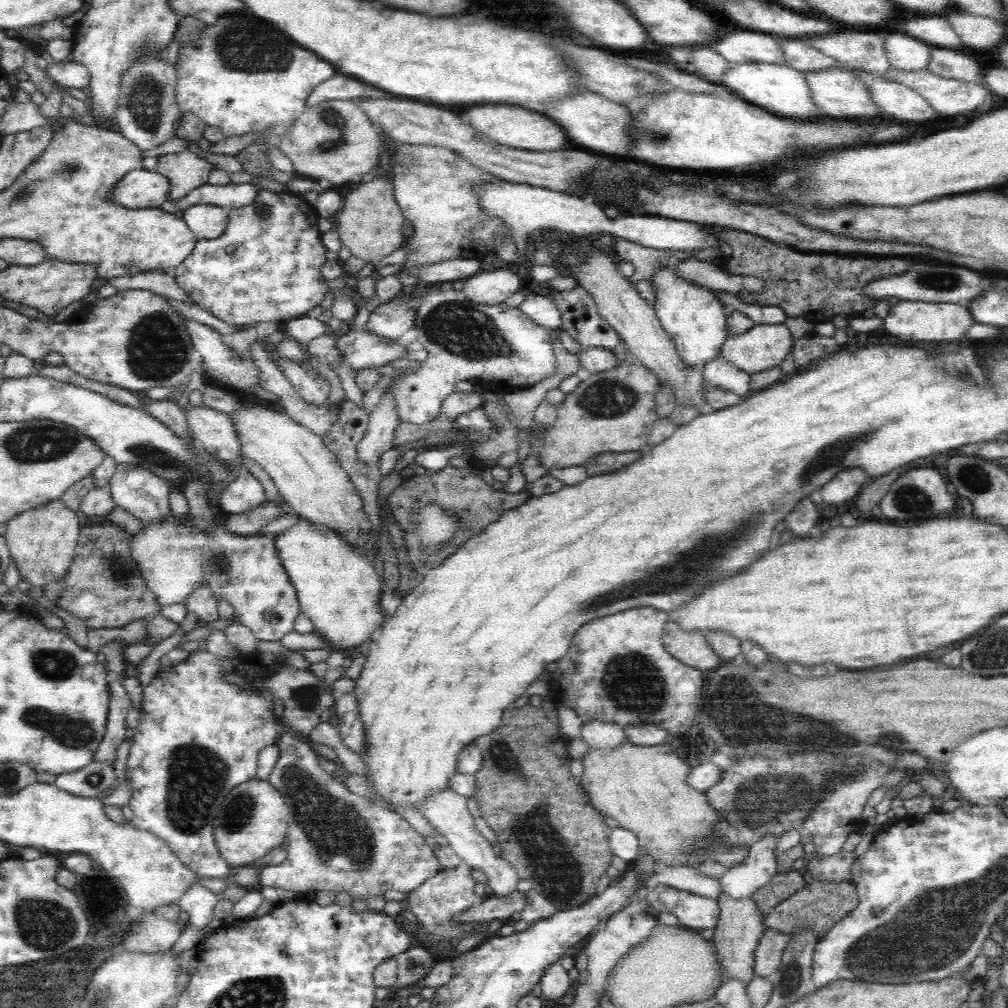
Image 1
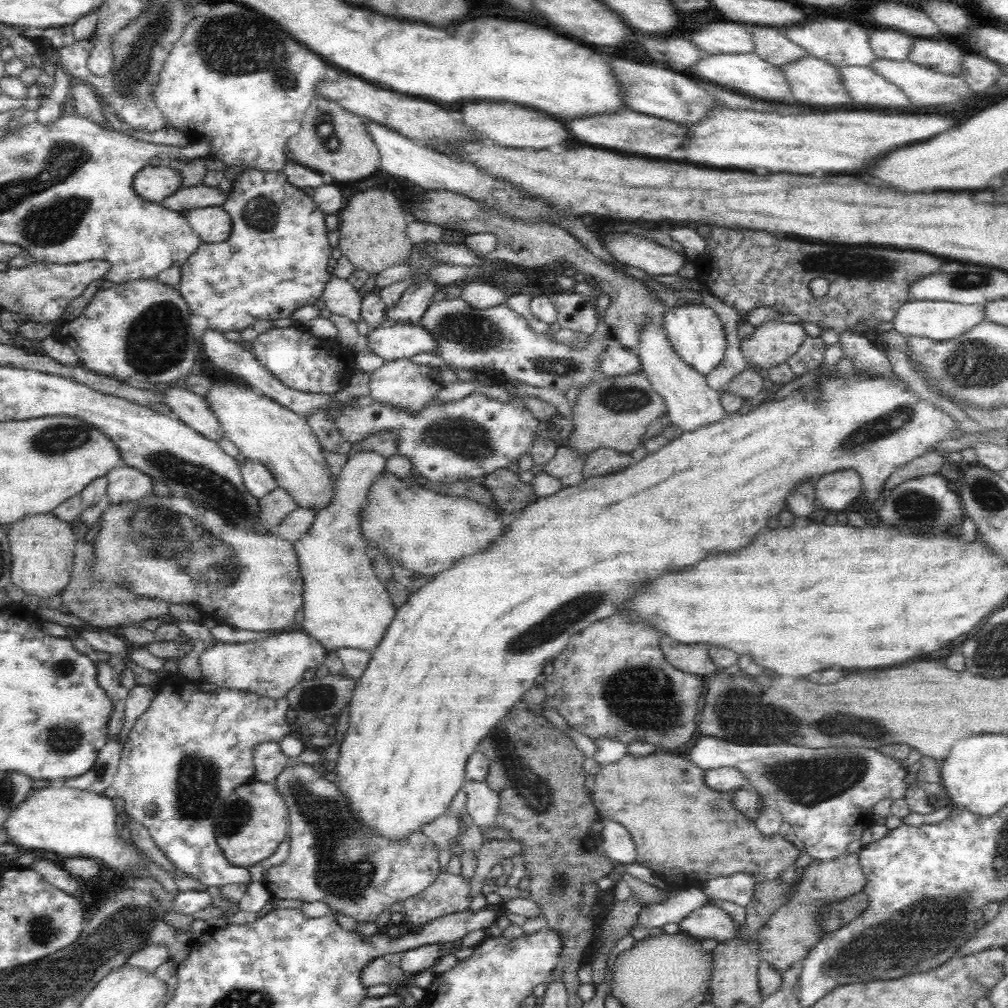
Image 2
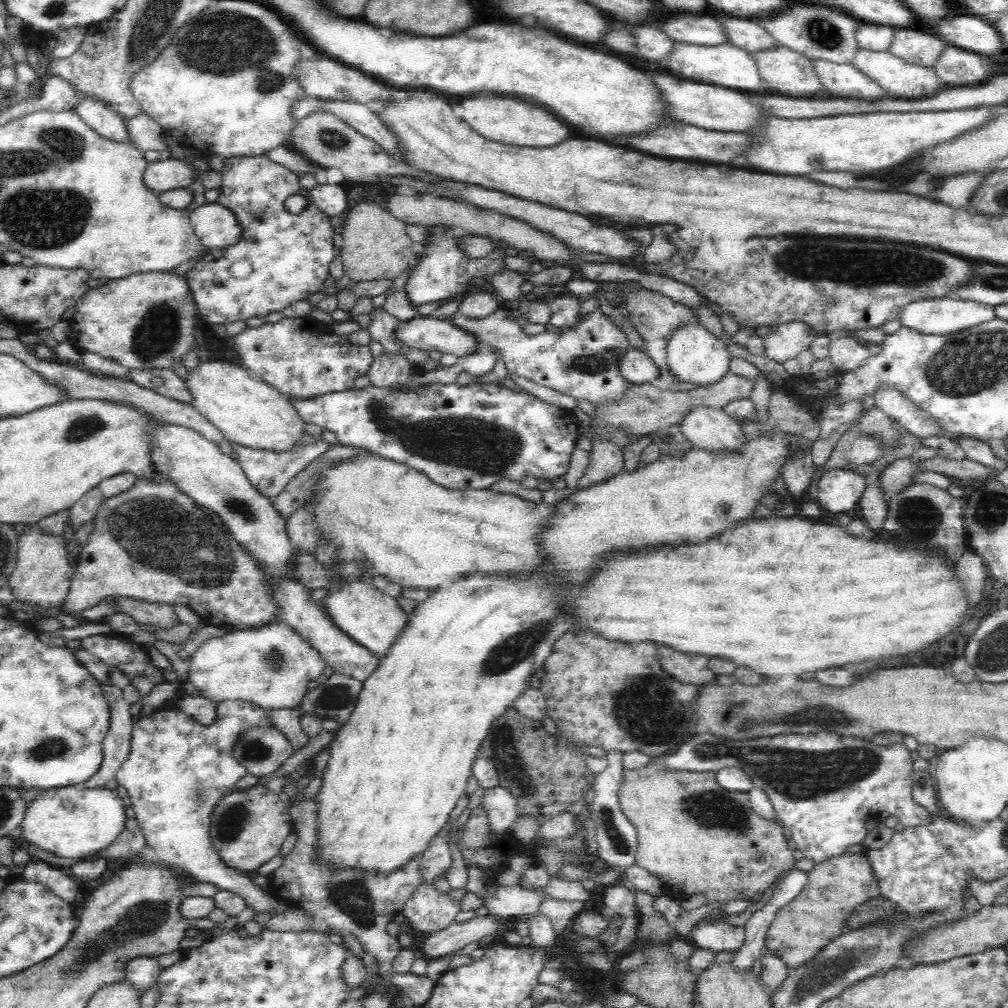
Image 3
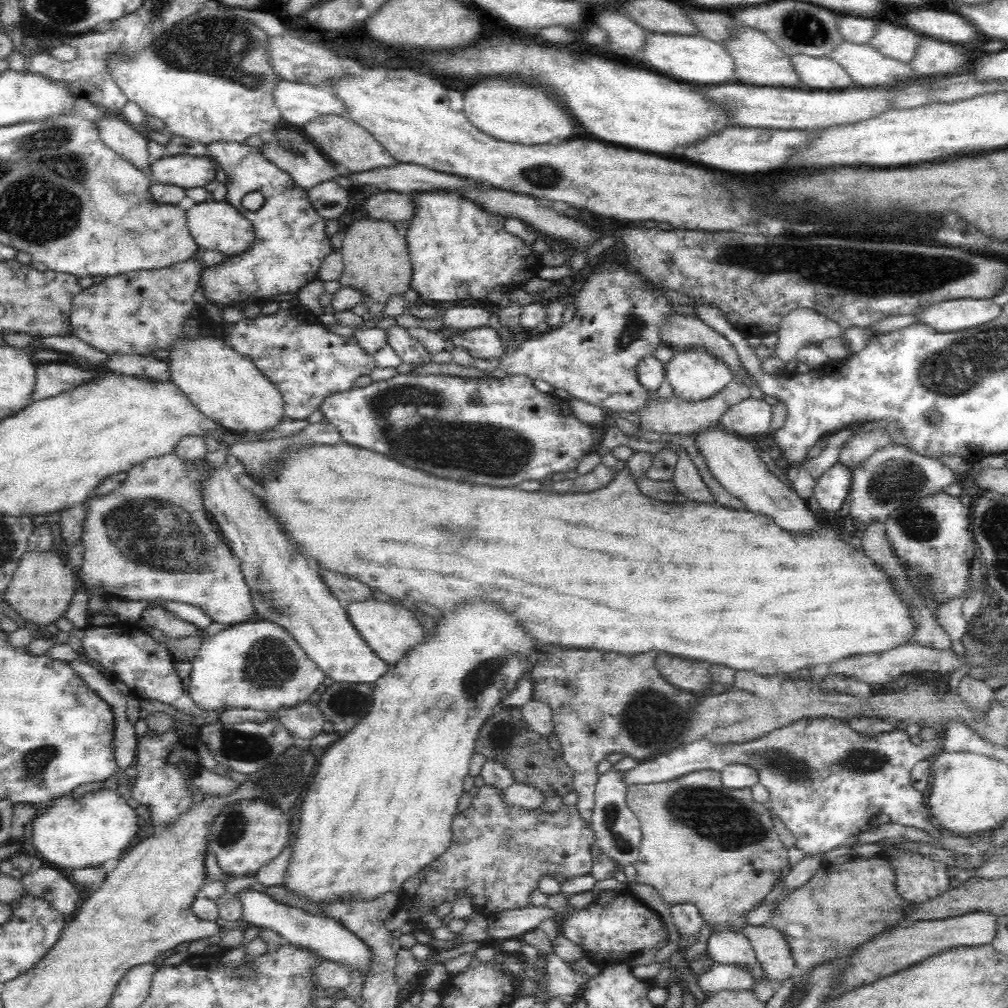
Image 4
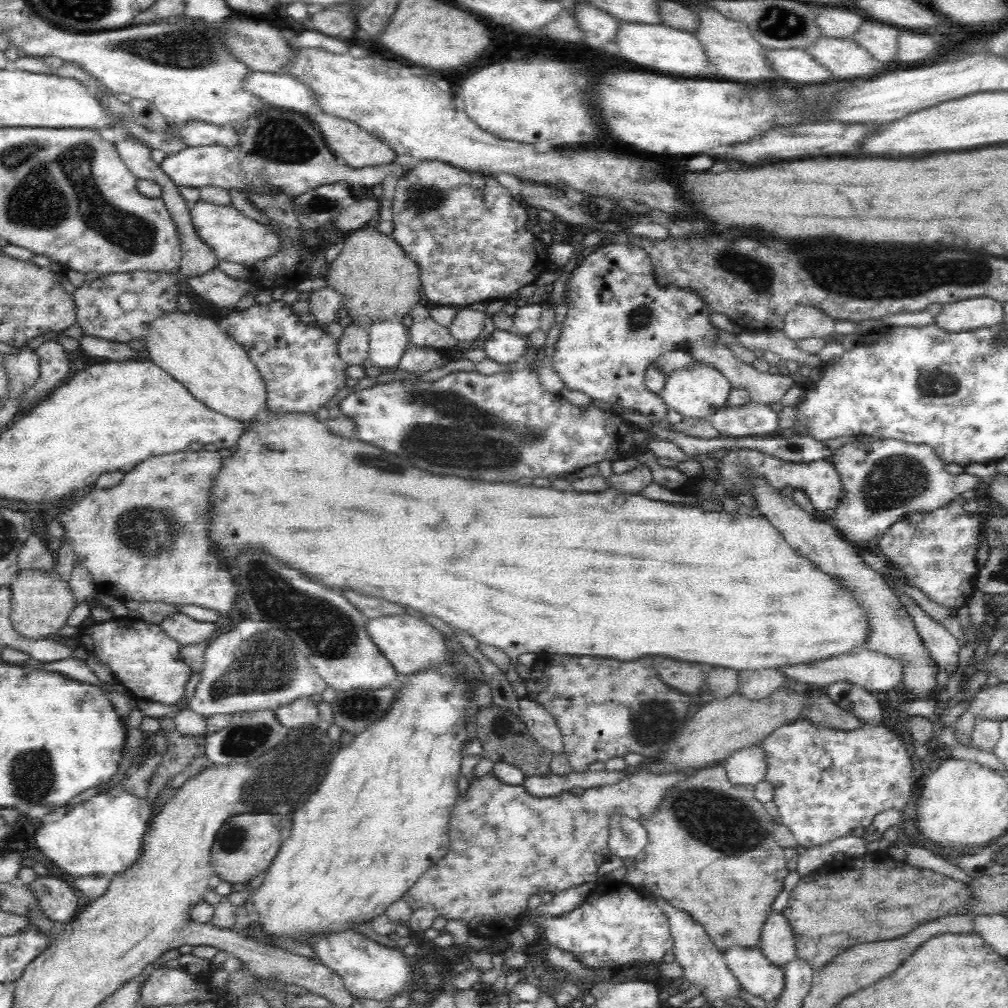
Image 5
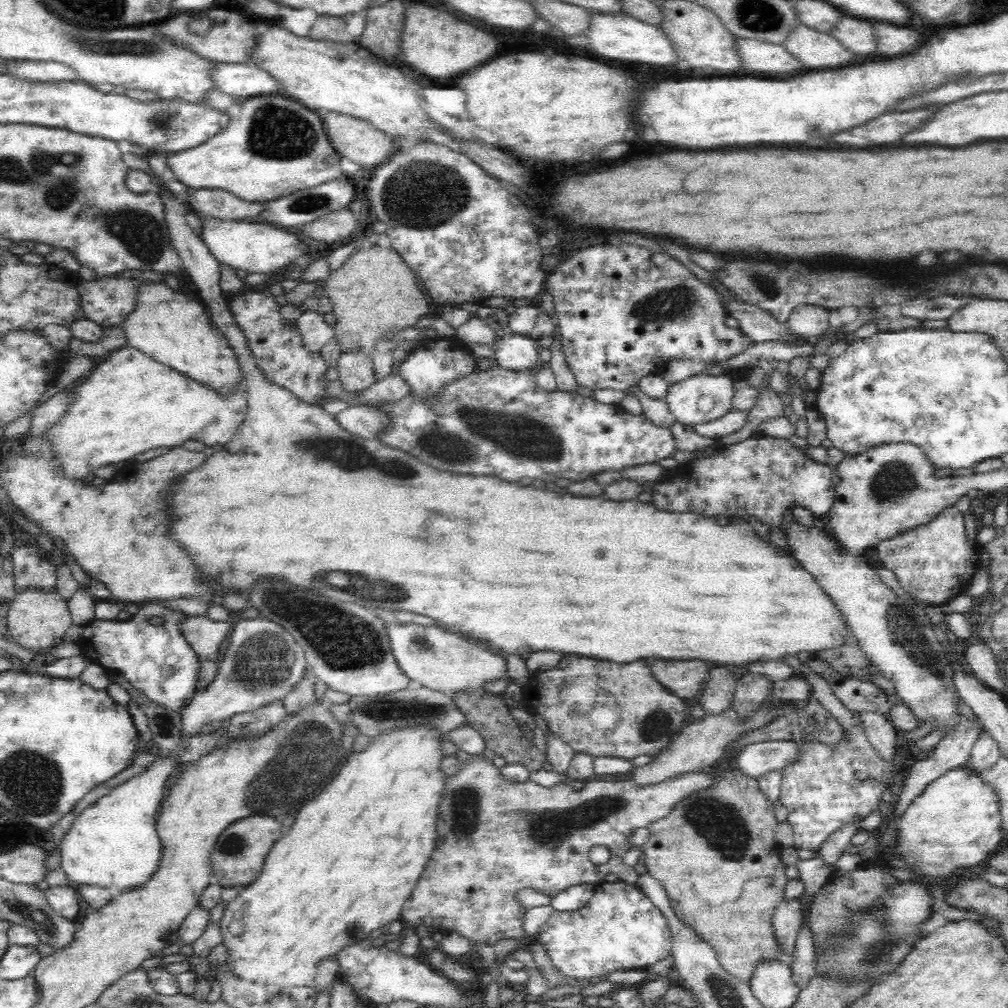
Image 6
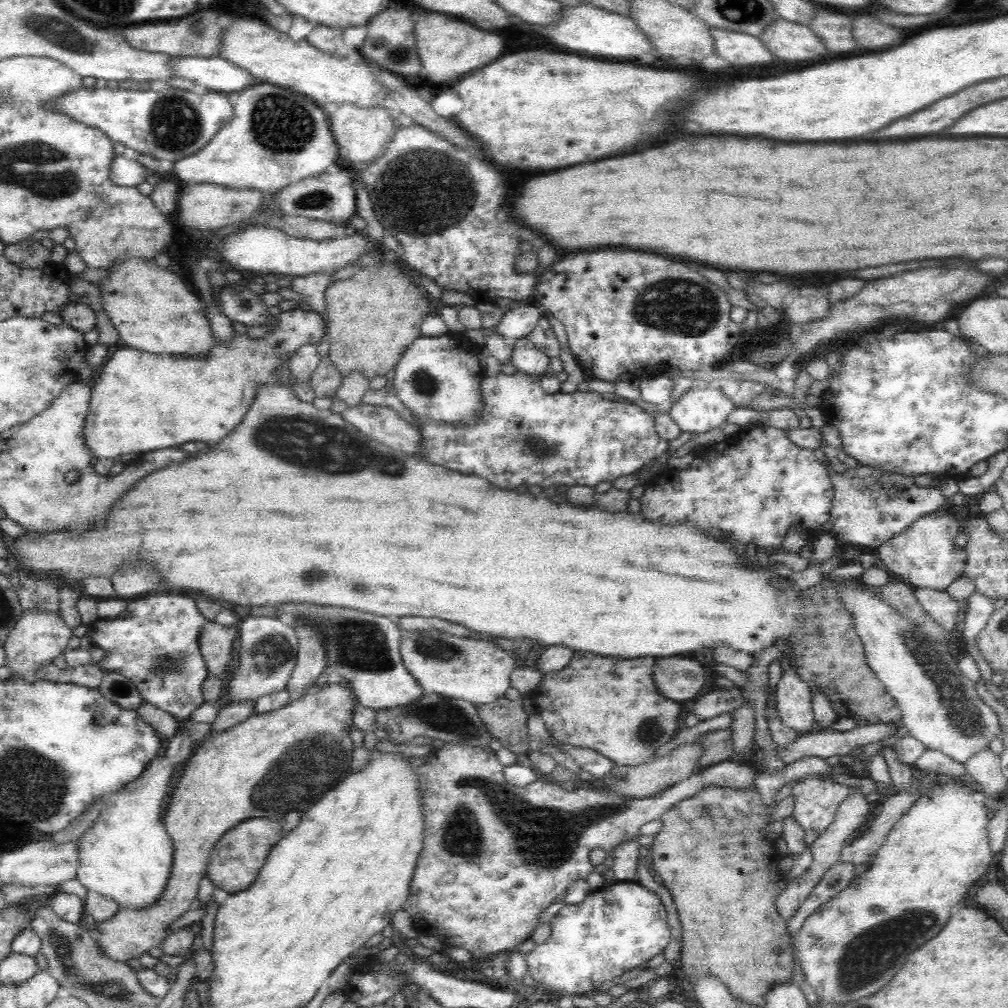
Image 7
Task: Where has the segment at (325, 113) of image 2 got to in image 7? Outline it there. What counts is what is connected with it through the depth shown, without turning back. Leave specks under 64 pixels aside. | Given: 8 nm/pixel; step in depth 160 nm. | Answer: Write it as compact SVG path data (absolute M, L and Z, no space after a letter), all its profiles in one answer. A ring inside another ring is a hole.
M342 104L342 108L330 116L332 134L336 138L335 144L340 150L346 150L346 158L353 163L354 168L360 168L367 163L376 160L388 140L394 134L394 119L390 118L390 110L383 106L358 106L357 104Z

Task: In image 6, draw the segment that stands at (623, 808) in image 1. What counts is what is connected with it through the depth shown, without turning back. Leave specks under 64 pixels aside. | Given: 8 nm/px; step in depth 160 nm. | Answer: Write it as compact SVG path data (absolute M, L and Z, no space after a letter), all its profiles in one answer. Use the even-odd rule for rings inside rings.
M735 769L727 771L726 778L721 779L719 783L716 783L716 786L704 792L690 795L688 798L685 798L684 801L680 801L671 810L668 816L653 822L649 826L651 830L650 838L648 842L643 845L644 862L646 863L648 874L658 880L664 887L670 899L670 904L674 909L674 914L682 919L682 922L686 923L688 927L692 928L692 931L698 935L700 940L712 946L718 963L720 963L720 966L722 966L728 974L748 985L752 980L757 966L761 962L774 959L786 960L786 955L781 949L781 944L776 940L774 935L772 922L773 912L776 910L776 906L784 899L785 884L790 879L786 876L785 864L781 861L780 854L782 847L778 845L775 837L775 830L779 822L776 821L774 814L775 809L773 803L759 790L757 780L750 776L745 776L739 769Z

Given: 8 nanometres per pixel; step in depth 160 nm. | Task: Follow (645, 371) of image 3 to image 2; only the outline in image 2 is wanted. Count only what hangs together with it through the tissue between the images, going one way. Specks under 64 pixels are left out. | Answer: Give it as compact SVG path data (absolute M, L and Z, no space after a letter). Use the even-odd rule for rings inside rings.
M620 344L608 346L599 362L602 373L608 377L622 378L644 372L638 353Z

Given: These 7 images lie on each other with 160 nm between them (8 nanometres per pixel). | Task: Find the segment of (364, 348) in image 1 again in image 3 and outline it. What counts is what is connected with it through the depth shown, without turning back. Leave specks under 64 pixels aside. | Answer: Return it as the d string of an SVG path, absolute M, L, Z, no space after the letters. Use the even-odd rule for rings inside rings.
M418 316L400 322L397 339L405 346L416 346L422 350L440 350L443 354L465 357L480 351L475 334L458 328L451 320L440 320L430 316Z

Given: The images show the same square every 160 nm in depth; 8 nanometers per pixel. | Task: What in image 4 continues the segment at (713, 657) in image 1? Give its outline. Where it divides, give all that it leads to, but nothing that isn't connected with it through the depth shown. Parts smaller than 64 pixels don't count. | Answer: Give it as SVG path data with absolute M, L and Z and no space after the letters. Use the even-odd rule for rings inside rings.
M668 654L656 656L656 668L660 670L662 678L682 690L702 690L710 682L708 662L690 662L682 658L674 658Z

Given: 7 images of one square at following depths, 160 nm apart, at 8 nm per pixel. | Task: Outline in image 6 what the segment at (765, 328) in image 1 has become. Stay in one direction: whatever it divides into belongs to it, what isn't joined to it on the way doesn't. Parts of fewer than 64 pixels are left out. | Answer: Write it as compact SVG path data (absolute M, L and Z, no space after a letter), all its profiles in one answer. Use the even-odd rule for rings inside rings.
M806 302L796 306L787 320L788 329L801 340L810 336L820 336L830 325L827 311L822 306Z

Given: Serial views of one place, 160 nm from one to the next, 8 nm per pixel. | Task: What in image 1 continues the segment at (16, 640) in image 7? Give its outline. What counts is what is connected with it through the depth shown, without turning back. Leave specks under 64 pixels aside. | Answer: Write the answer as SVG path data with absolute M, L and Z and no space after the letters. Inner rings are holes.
M60 499L8 521L4 538L20 578L30 586L41 587L62 580L73 563L79 532L83 527L79 522L78 515Z

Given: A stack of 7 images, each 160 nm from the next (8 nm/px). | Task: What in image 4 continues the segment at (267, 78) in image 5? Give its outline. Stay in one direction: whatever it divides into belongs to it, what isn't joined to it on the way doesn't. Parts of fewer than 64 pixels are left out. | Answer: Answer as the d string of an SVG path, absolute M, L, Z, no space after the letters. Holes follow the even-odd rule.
M278 78L272 99L284 122L302 128L307 122L326 114L345 116L344 104L327 84L290 82Z

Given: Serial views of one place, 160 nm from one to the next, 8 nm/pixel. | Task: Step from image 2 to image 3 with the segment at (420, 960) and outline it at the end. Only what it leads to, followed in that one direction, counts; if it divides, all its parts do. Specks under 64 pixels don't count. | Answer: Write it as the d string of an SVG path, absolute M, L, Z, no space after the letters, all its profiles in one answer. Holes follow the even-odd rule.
M486 915L473 917L464 923L454 922L438 932L431 933L421 952L429 959L456 952L472 942L482 940L484 936L503 935L509 930L516 930L515 923L518 919L524 921L522 917Z

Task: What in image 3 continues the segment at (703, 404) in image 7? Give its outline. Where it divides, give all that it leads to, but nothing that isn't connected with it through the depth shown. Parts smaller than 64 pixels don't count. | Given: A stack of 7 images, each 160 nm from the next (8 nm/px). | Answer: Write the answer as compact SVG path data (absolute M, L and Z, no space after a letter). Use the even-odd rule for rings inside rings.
M700 323L677 328L666 343L666 362L670 373L686 388L715 385L730 373L731 357L726 351L726 345Z

